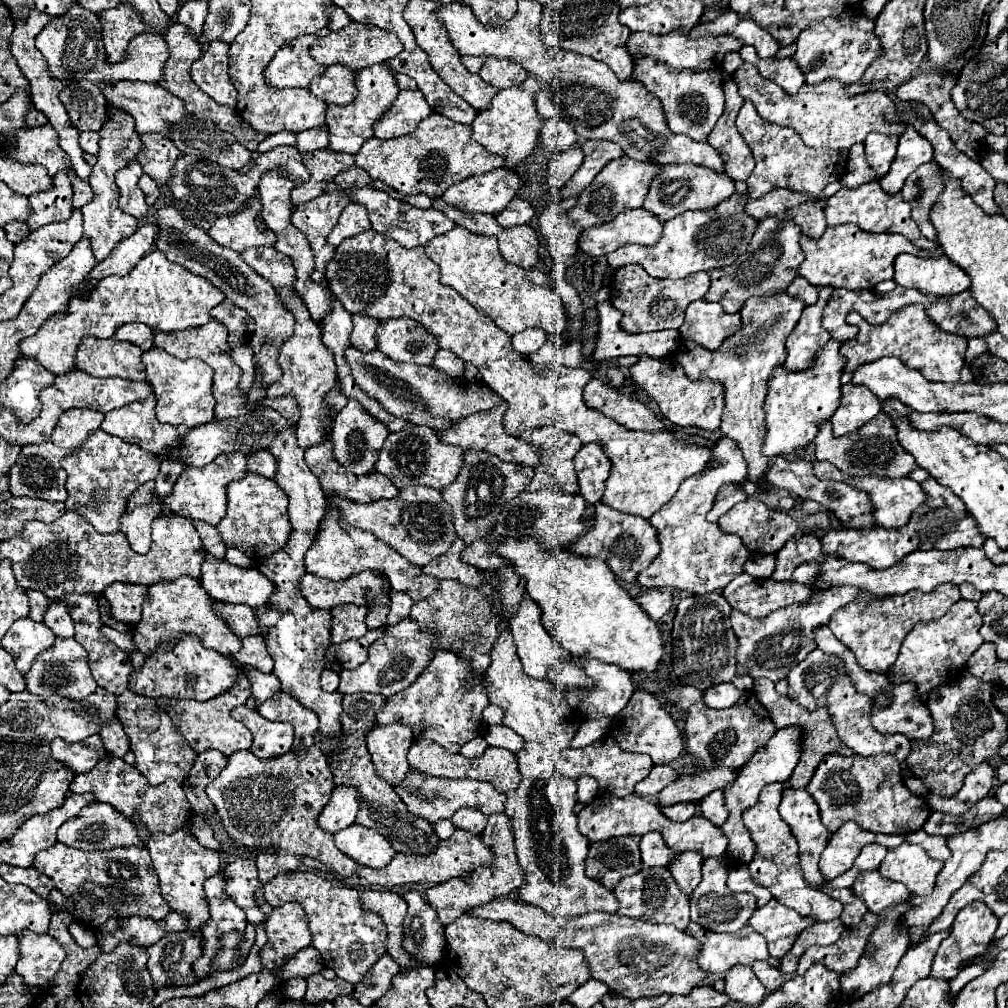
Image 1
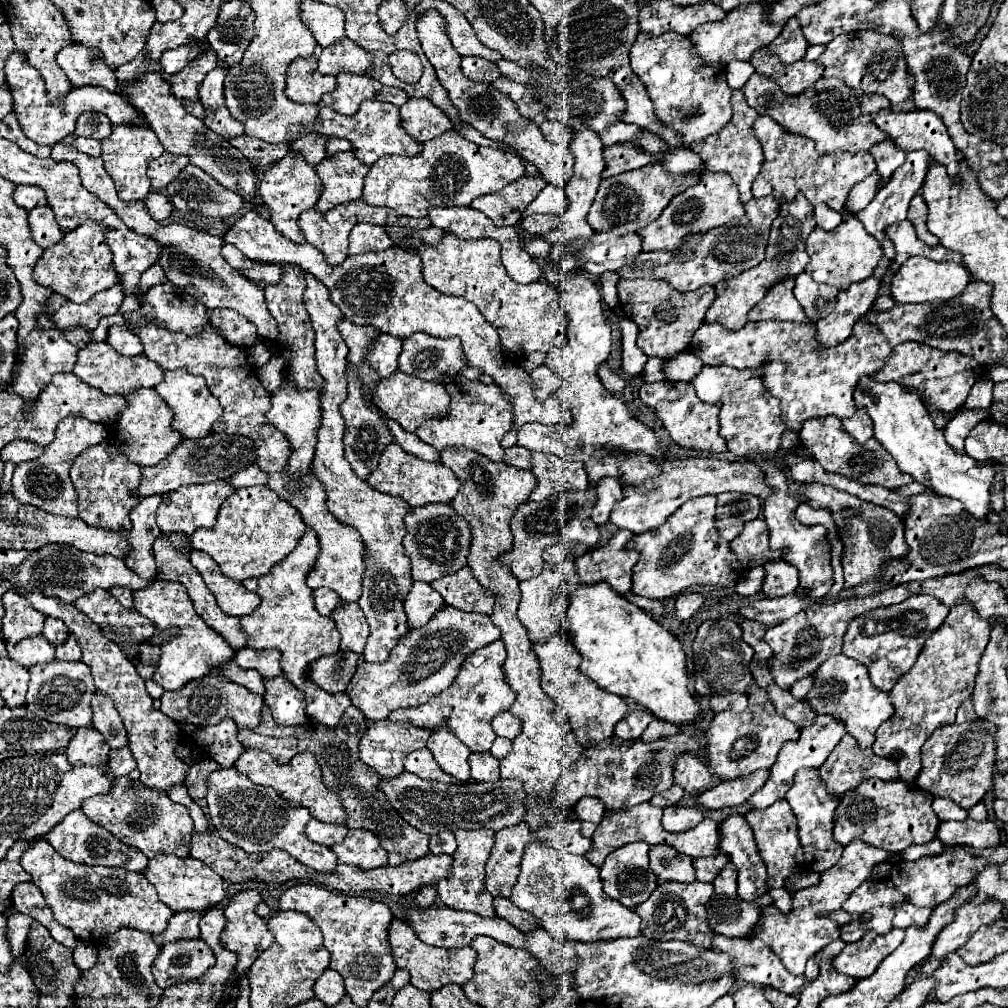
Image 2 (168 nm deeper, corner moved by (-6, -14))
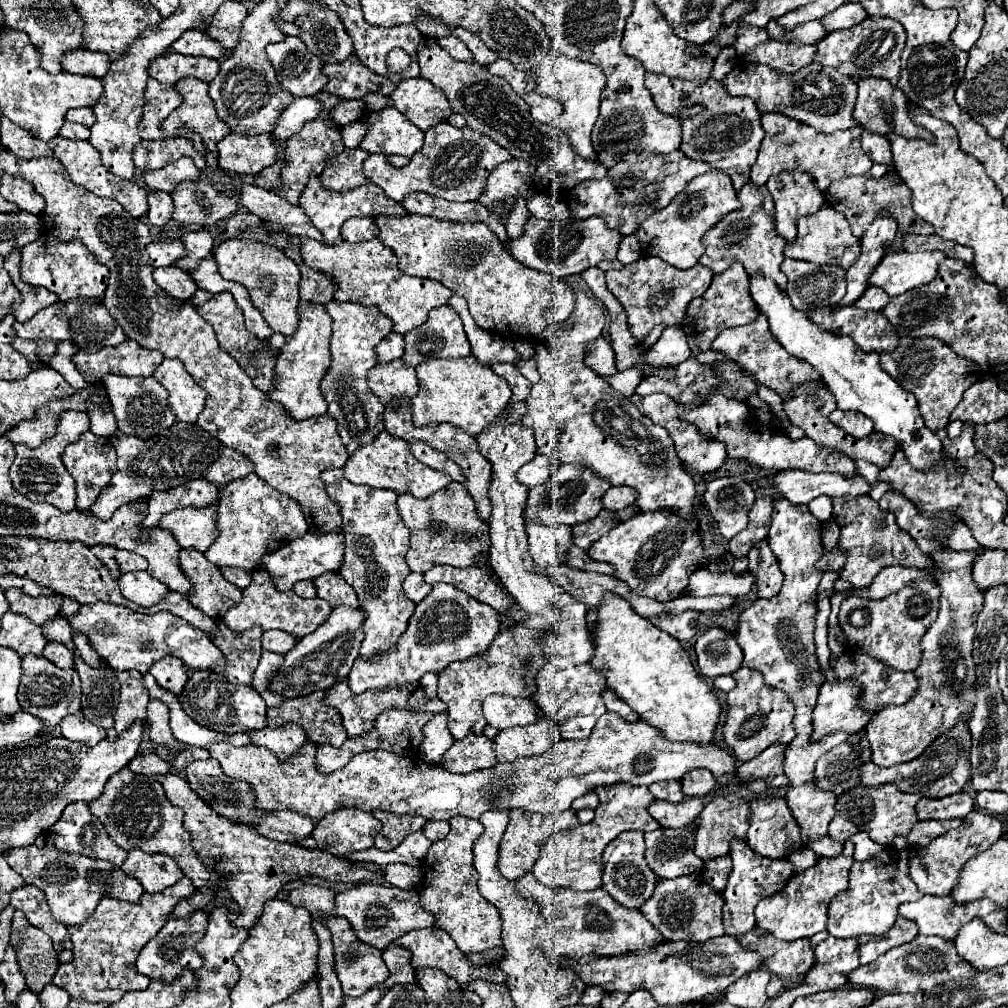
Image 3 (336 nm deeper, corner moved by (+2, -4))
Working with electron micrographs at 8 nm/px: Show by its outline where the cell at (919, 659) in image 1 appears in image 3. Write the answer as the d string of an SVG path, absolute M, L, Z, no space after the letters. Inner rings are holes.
M934 552L932 560L940 568L936 582L942 588L940 614L936 622L922 636L922 660L914 670L918 688L914 696L900 706L888 706L872 714L866 736L872 748L872 762L878 766L894 766L910 762L920 756L926 746L942 732L948 732L960 718L968 720L974 696L976 666L972 660L972 642L976 630L976 616L982 608L982 592L972 582L972 562L978 552Z

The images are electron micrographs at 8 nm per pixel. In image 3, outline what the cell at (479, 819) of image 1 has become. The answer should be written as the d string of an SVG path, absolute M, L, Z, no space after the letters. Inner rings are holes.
M454 816L450 820L450 834L444 840L434 842L426 852L424 862L420 864L424 876L422 906L438 916L438 928L444 928L464 954L502 946L502 922L498 910L480 896L476 886L476 868L472 864L472 846L482 836L482 832L484 826L480 824L480 820Z

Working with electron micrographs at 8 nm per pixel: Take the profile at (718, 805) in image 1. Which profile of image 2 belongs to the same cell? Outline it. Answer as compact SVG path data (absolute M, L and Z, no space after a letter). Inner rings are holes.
M732 814L720 824L720 850L730 854L738 868L738 894L742 900L756 900L768 892L766 864L758 854L750 826L740 814Z

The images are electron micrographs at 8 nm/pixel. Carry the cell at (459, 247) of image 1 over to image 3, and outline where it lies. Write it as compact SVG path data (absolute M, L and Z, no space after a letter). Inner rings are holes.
M408 214L404 218L388 218L380 216L374 218L374 222L380 228L378 238L384 242L384 246L392 248L398 256L398 268L408 276L420 276L442 282L446 288L450 288L454 294L462 296L468 302L470 314L474 322L496 334L504 336L506 340L524 340L524 338L536 338L544 328L552 322L564 322L572 310L574 310L574 296L568 284L554 278L552 274L536 272L518 260L512 258L512 254L504 248L504 244L480 222L476 224L456 224L456 222L440 222L432 216L420 216L420 214Z

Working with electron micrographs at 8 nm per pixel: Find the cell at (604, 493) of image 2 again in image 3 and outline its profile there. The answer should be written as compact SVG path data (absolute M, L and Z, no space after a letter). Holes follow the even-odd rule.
M612 486L606 494L604 494L604 500L602 500L602 506L606 510L622 510L630 504L634 504L636 500L636 490L634 488L628 488L628 486Z

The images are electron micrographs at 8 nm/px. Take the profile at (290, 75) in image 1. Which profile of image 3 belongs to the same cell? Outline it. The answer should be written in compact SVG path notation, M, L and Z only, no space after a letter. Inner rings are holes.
M288 38L266 48L272 66L278 72L278 82L292 96L314 96L326 86L322 62L308 52L300 38Z

